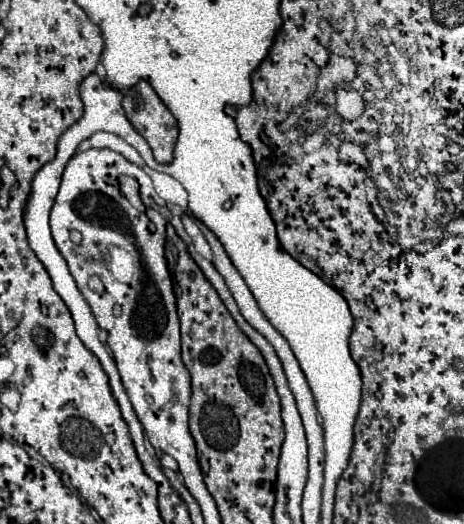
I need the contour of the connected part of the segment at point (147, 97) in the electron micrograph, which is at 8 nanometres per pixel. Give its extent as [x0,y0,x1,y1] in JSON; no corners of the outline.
[122,80,178,164]

